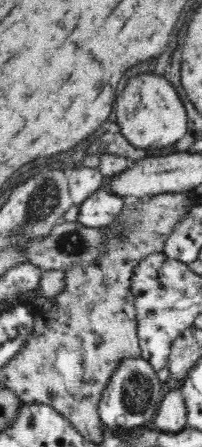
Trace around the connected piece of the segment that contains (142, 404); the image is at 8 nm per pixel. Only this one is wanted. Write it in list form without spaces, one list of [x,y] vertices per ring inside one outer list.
[[[144,358],[123,359],[110,376],[99,401],[101,424],[110,430],[131,430],[151,424],[151,419],[162,401],[162,387],[156,370]]]

